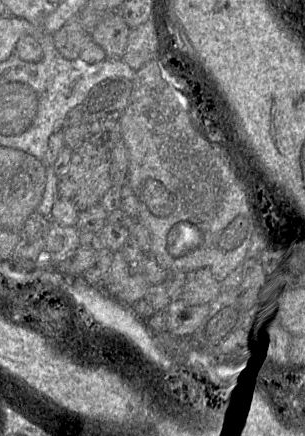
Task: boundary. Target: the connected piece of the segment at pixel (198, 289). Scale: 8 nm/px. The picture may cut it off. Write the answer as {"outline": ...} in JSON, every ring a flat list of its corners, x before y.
{"outline":[[205,269,186,273,186,283,180,298,190,305,209,304,219,295,221,281]]}

